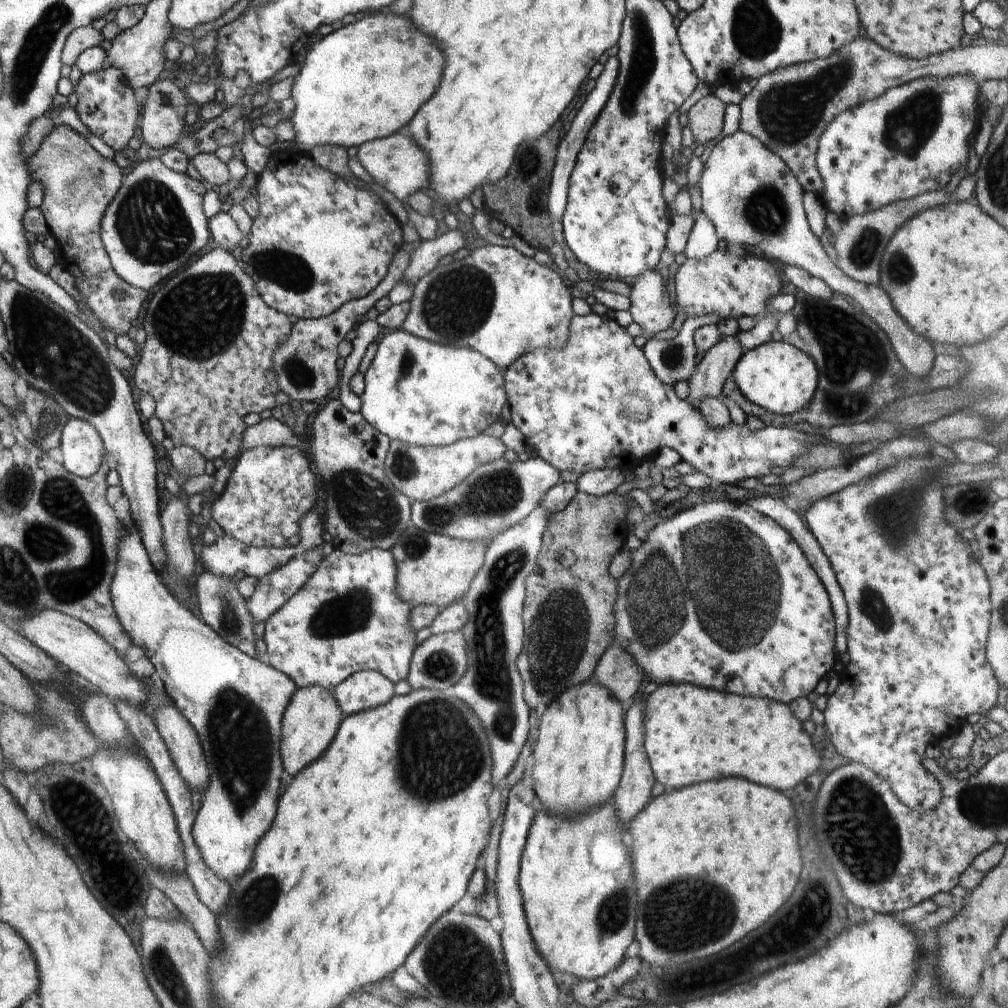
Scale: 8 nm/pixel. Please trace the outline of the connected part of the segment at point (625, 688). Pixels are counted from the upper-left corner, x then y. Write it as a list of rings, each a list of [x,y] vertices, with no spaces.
[[[617,643],[606,649],[594,672],[594,680],[602,684],[610,694],[614,694],[621,703],[622,700],[632,699],[640,686],[645,684],[642,670],[634,658]]]

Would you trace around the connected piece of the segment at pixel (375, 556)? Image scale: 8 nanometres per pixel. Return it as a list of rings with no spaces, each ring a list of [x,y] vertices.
[[[372,548],[359,555],[334,549],[320,561],[316,572],[265,624],[266,662],[292,678],[297,688],[320,686],[332,692],[351,674],[374,670],[394,684],[406,680],[416,643],[417,631],[410,626],[410,610],[398,596],[398,574],[391,550]]]

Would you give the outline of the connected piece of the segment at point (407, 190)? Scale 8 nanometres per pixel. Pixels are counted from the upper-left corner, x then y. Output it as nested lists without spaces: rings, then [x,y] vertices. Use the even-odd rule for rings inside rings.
[[[406,130],[387,136],[386,138],[371,140],[362,143],[358,147],[358,162],[363,170],[368,172],[376,183],[390,190],[396,198],[404,202],[409,194],[424,191],[430,184],[428,176],[428,160],[420,148],[416,148],[414,140],[410,136],[404,136]]]

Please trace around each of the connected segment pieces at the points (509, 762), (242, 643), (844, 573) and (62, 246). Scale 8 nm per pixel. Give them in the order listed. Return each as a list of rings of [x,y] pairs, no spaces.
[[[536,506],[524,520],[496,534],[486,549],[482,568],[462,598],[468,612],[468,622],[461,628],[466,640],[467,669],[449,692],[472,708],[486,730],[492,756],[493,786],[512,770],[529,738],[531,710],[523,697],[517,658],[524,646],[522,611],[526,598],[526,576],[536,568],[542,536],[550,516],[552,514],[546,514],[540,506]]]
[[[203,570],[198,575],[196,582],[194,583],[195,595],[194,599],[200,614],[202,614],[202,620],[222,638],[226,640],[228,644],[232,644],[234,648],[238,648],[240,652],[244,652],[250,656],[250,658],[256,658],[256,640],[254,639],[254,620],[248,612],[248,606],[246,606],[247,599],[238,592],[237,580],[234,578],[228,578],[228,576],[218,576],[210,570]]]
[[[928,454],[924,460],[920,460],[920,458],[918,460],[912,460],[912,458],[902,460],[902,464],[898,464],[896,468],[892,466],[884,472],[874,474],[872,478],[850,484],[836,494],[830,494],[826,498],[816,500],[812,506],[806,509],[805,513],[806,524],[808,524],[812,536],[820,544],[822,552],[830,560],[830,568],[836,574],[836,580],[844,592],[849,614],[847,651],[850,660],[848,660],[848,666],[841,675],[835,692],[828,696],[827,706],[823,711],[825,725],[830,732],[830,740],[840,756],[848,758],[852,763],[863,764],[866,768],[876,772],[880,778],[884,778],[890,784],[892,792],[896,794],[896,798],[900,802],[904,802],[910,810],[924,814],[934,810],[942,800],[940,782],[924,768],[923,760],[926,748],[928,745],[938,743],[943,737],[956,734],[970,714],[986,714],[995,706],[998,692],[1000,692],[1000,684],[992,672],[992,665],[988,664],[986,658],[991,616],[991,590],[986,572],[984,572],[982,565],[973,558],[975,545],[964,541],[958,530],[954,530],[954,527],[942,518],[944,504],[942,504],[940,486],[938,486],[940,482],[936,482],[932,478],[930,480],[922,478],[922,472],[926,472],[926,476],[930,476],[930,472],[938,470],[940,466],[948,465],[942,458],[936,462],[936,458],[931,454]]]
[[[62,122],[54,124],[52,131],[42,140],[40,148],[26,161],[26,168],[28,168],[32,180],[40,182],[44,186],[43,202],[40,210],[57,242],[55,252],[57,264],[62,265],[75,277],[74,282],[78,292],[84,296],[90,312],[100,320],[100,324],[110,328],[116,336],[127,334],[128,330],[132,328],[132,322],[140,316],[140,308],[142,308],[142,304],[148,296],[148,291],[133,287],[131,284],[124,282],[123,277],[116,274],[116,271],[112,268],[110,257],[104,250],[104,244],[100,240],[102,216],[104,216],[106,208],[112,202],[112,198],[116,196],[118,189],[123,186],[122,170],[116,166],[114,159],[110,160],[110,158],[100,156],[86,142],[82,134]]]

